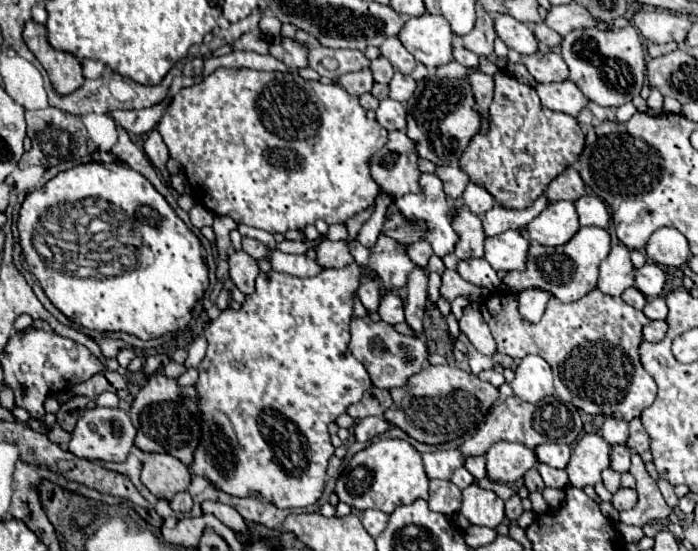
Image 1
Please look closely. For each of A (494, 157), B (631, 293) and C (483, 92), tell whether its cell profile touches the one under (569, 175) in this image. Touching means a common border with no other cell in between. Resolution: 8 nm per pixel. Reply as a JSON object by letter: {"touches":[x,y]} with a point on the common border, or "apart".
{"A":{"touches":[557,175]},"B":"apart","C":"apart"}

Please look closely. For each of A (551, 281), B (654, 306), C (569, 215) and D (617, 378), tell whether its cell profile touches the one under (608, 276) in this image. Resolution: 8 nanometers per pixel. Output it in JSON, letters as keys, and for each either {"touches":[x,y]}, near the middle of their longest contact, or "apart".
{"A":{"touches":[601,263]},"B":"apart","C":"apart","D":{"touches":[607,293]}}

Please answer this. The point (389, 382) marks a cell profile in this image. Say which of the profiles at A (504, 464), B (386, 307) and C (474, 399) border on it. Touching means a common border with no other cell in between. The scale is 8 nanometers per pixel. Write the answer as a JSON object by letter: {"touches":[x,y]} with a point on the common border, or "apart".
{"A":"apart","B":{"touches":[387,322]},"C":{"touches":[409,378]}}

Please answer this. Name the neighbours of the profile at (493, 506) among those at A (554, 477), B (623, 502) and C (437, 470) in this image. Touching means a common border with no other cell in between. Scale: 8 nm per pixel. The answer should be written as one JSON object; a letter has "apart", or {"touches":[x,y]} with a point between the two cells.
{"A":"apart","B":"apart","C":"apart"}

